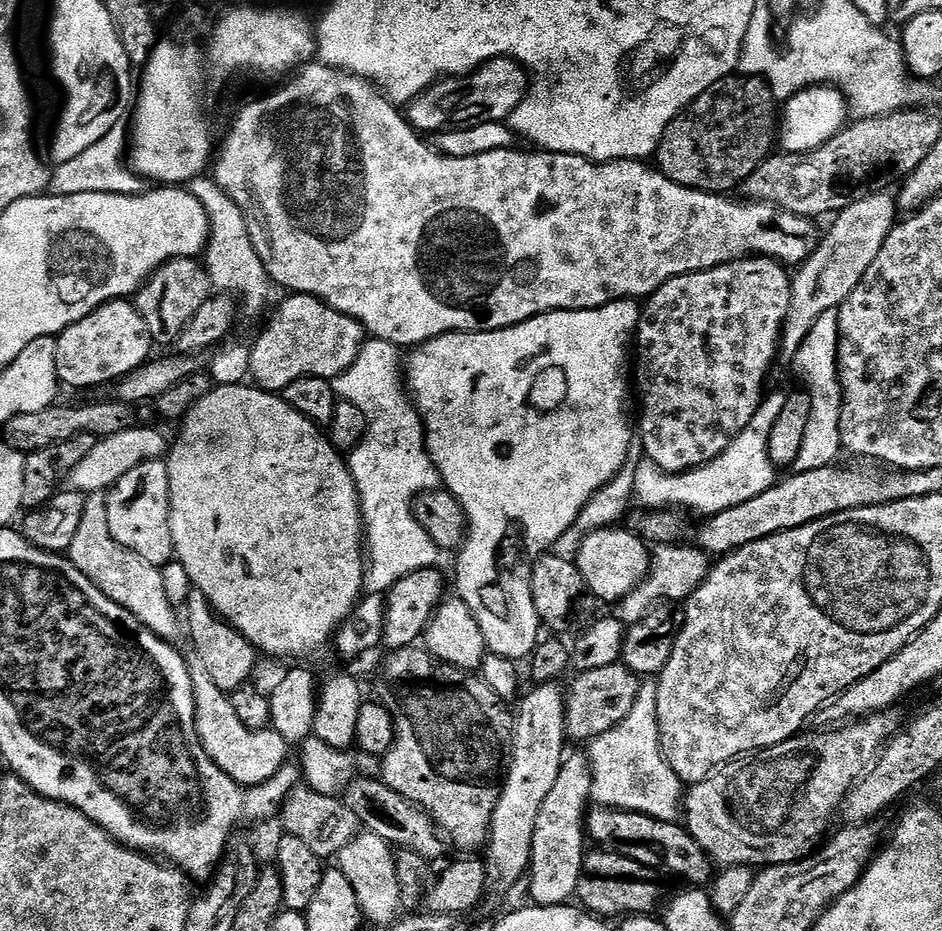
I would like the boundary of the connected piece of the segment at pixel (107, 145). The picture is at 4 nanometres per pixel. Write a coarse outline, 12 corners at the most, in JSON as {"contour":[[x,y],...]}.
{"contour":[[123,115],[105,137],[57,165],[49,193],[140,195],[126,165]]}

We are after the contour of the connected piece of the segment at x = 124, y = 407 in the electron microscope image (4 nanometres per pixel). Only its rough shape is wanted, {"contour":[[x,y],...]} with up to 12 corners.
{"contour":[[130,404],[51,406],[2,428],[16,452],[137,427]]}

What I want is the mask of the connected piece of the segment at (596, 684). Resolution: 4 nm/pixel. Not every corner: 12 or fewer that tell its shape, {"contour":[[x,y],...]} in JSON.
{"contour":[[622,662],[579,673],[568,735],[591,742],[634,710],[641,677]]}

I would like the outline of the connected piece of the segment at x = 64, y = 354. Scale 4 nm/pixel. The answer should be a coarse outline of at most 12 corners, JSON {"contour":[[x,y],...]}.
{"contour":[[112,300],[55,337],[57,378],[115,385],[149,363],[135,303]]}

